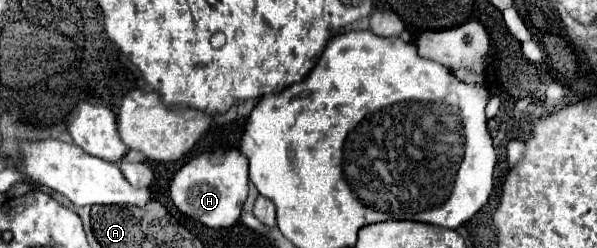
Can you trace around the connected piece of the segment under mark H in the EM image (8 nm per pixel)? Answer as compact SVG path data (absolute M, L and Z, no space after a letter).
M238 150L220 154L200 154L184 164L170 184L170 198L180 212L192 216L208 228L228 228L238 222L248 198L248 160Z

